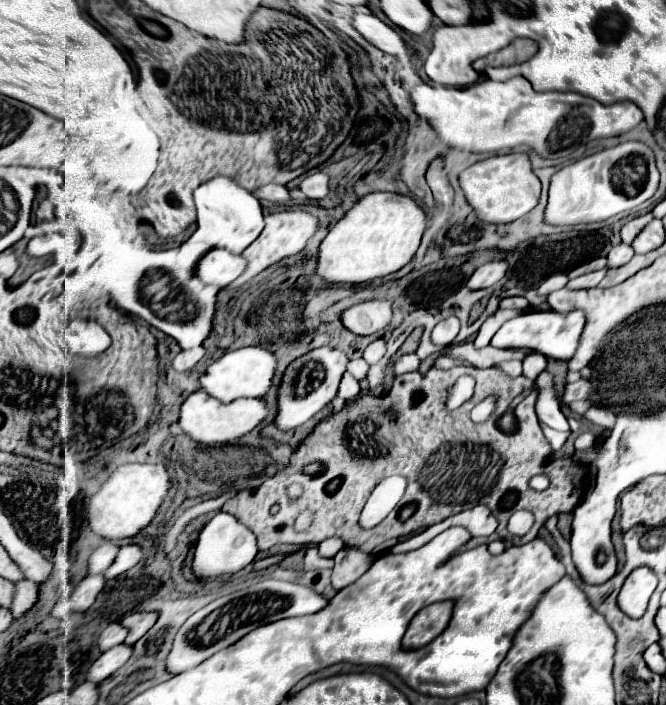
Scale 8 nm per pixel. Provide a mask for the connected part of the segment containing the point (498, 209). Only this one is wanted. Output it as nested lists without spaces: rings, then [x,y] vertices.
[[[525,153],[495,155],[473,163],[459,175],[459,183],[469,205],[485,223],[509,223],[529,213],[539,201],[539,179]]]

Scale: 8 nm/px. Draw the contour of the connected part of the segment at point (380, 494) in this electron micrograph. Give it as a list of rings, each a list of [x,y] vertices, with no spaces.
[[[401,475],[385,477],[373,489],[371,497],[365,503],[359,519],[361,527],[371,529],[371,527],[379,525],[391,513],[391,507],[395,507],[401,501],[401,497],[405,495],[405,487],[407,487],[405,477],[401,477]]]

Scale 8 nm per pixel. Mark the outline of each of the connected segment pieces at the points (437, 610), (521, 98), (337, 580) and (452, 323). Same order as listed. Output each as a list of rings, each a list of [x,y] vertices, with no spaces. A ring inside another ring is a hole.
[[[441,601],[423,607],[409,623],[409,629],[403,637],[403,647],[421,649],[429,645],[447,627],[451,619],[451,609],[453,609],[453,601]]]
[[[513,77],[503,83],[481,79],[477,85],[469,85],[465,89],[433,87],[423,83],[419,87],[413,87],[411,101],[415,113],[429,121],[437,135],[451,147],[473,153],[495,153],[501,149],[511,149],[515,145],[527,145],[541,157],[549,159],[567,157],[575,147],[591,139],[627,133],[643,119],[641,109],[631,101],[601,105],[599,101],[579,93],[539,93],[527,79],[521,77]],[[503,107],[511,109],[505,111]],[[517,107],[521,107],[521,111],[517,111]]]
[[[345,547],[335,555],[335,567],[331,575],[331,585],[335,591],[355,583],[373,563],[373,555],[359,551],[357,547]]]
[[[447,317],[447,319],[443,319],[441,323],[435,325],[431,339],[433,339],[435,345],[449,347],[455,341],[457,333],[459,333],[459,319],[457,317]]]

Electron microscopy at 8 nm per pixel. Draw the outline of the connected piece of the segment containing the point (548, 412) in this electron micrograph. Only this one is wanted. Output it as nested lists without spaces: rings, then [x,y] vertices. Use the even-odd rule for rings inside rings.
[[[543,371],[535,381],[539,393],[535,403],[535,413],[541,425],[547,425],[555,431],[569,431],[569,423],[561,413],[561,403],[554,388],[553,375]]]

